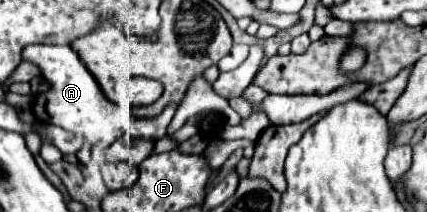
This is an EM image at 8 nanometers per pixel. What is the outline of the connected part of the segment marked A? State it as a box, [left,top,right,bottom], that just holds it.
[23,46,177,148]

